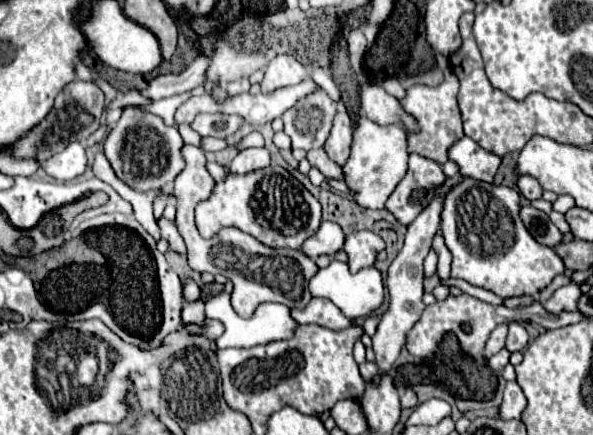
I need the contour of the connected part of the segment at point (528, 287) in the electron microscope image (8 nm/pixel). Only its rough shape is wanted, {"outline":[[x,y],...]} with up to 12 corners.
{"outline":[[464,177],[444,197],[452,277],[498,297],[564,273],[520,193]]}

